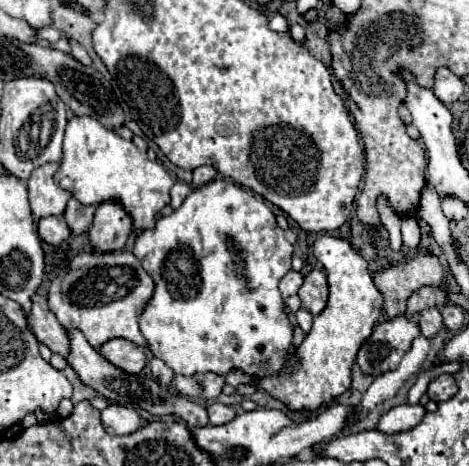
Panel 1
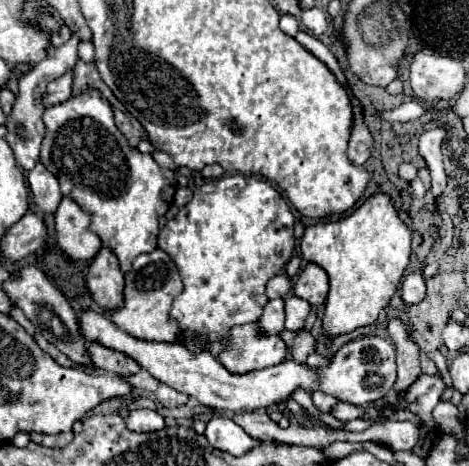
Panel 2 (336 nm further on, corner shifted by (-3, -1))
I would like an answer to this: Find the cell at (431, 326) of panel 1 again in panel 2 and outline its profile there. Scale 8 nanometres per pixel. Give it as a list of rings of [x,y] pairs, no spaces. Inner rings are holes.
[[[419,272],[407,274],[401,286],[401,298],[405,304],[419,304],[425,298],[425,280]]]

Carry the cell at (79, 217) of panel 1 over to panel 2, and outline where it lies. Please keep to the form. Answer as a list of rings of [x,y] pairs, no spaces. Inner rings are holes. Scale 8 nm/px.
[[[63,196],[55,210],[55,232],[59,248],[71,260],[91,260],[101,250],[101,240],[89,230],[91,214],[75,200]]]

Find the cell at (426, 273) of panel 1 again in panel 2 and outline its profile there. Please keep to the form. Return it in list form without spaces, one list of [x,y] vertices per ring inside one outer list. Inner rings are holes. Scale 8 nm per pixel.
[[[391,320],[387,332],[397,350],[397,382],[393,386],[395,394],[403,394],[421,374],[419,368],[419,346],[405,332],[405,324],[401,320]]]

